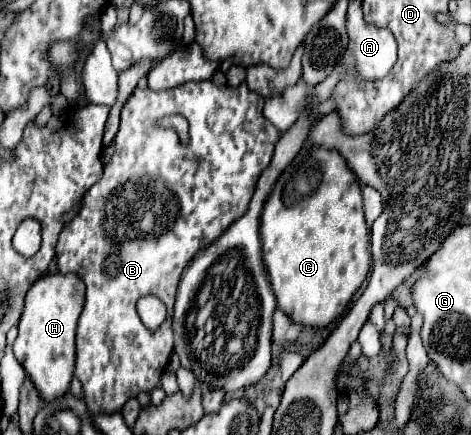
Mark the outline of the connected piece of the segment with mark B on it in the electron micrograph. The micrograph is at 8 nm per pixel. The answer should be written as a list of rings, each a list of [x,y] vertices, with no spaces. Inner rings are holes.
[[[201,81],[201,83],[185,83],[167,91],[151,91],[151,89],[135,89],[135,93],[129,97],[129,101],[123,107],[121,113],[121,129],[115,137],[117,143],[117,151],[111,159],[109,165],[105,165],[103,177],[95,183],[87,191],[85,199],[83,199],[83,207],[79,211],[79,215],[75,215],[71,219],[69,225],[63,227],[59,241],[55,247],[55,258],[57,259],[57,267],[61,273],[75,273],[85,281],[87,293],[85,293],[85,307],[83,313],[79,317],[79,325],[77,325],[77,365],[75,365],[75,377],[83,383],[83,393],[85,393],[85,403],[89,407],[91,413],[115,413],[119,411],[127,399],[137,397],[139,393],[151,393],[155,387],[161,385],[161,375],[169,363],[169,355],[173,351],[173,329],[171,329],[171,309],[175,303],[175,293],[177,293],[177,285],[179,285],[179,277],[183,273],[183,269],[187,267],[187,263],[195,257],[197,251],[205,249],[207,245],[211,245],[211,241],[217,241],[221,237],[221,233],[239,217],[243,217],[243,213],[247,211],[247,205],[253,197],[255,185],[259,175],[263,173],[263,169],[269,165],[271,157],[273,157],[273,149],[275,143],[279,141],[281,133],[263,117],[263,103],[265,99],[261,99],[257,93],[251,93],[247,83],[241,83],[237,87],[229,87],[229,85],[215,85],[213,81]],[[163,115],[185,115],[185,119],[189,121],[189,143],[183,145],[179,141],[179,135],[175,133],[175,129],[163,129],[157,127],[157,121]],[[143,295],[157,295],[165,305],[167,305],[167,319],[165,323],[157,329],[157,331],[149,331],[139,315],[135,315],[135,303],[139,297]]]

